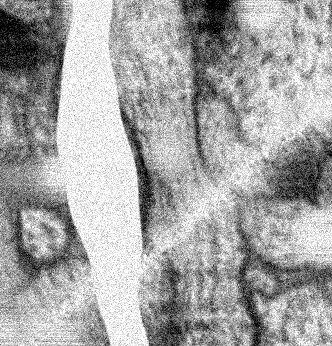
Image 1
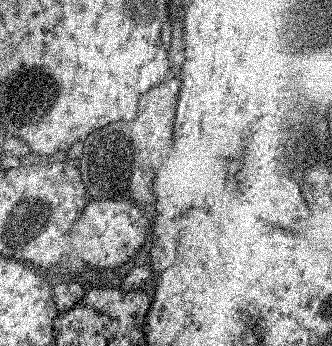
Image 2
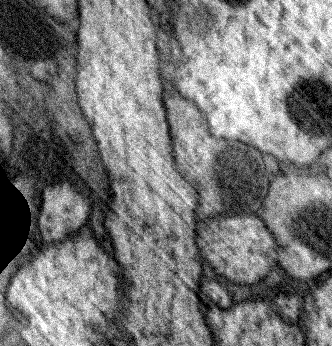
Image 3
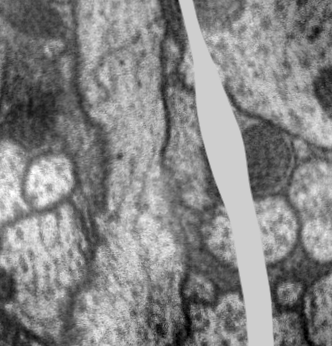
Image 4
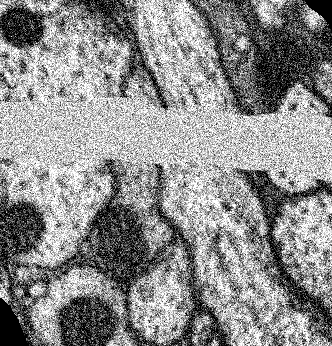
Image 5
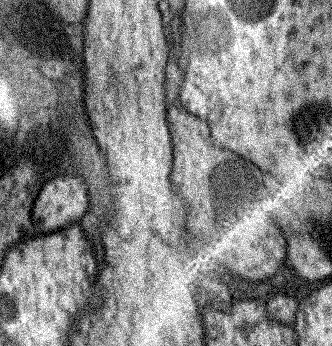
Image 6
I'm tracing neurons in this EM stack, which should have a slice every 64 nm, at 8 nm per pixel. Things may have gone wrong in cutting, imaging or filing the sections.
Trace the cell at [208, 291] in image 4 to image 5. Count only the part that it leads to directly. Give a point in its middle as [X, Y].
[201, 327]

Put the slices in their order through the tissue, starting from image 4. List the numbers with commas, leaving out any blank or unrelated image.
4, 6, 2, 3, 1, 5

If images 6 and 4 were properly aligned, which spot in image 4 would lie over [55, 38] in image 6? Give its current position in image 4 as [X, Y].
[44, 17]

